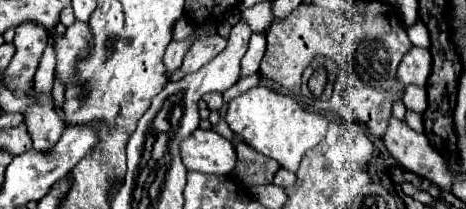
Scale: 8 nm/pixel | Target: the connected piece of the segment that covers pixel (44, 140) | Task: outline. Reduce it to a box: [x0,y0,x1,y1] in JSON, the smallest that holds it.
[24,94,66,152]

